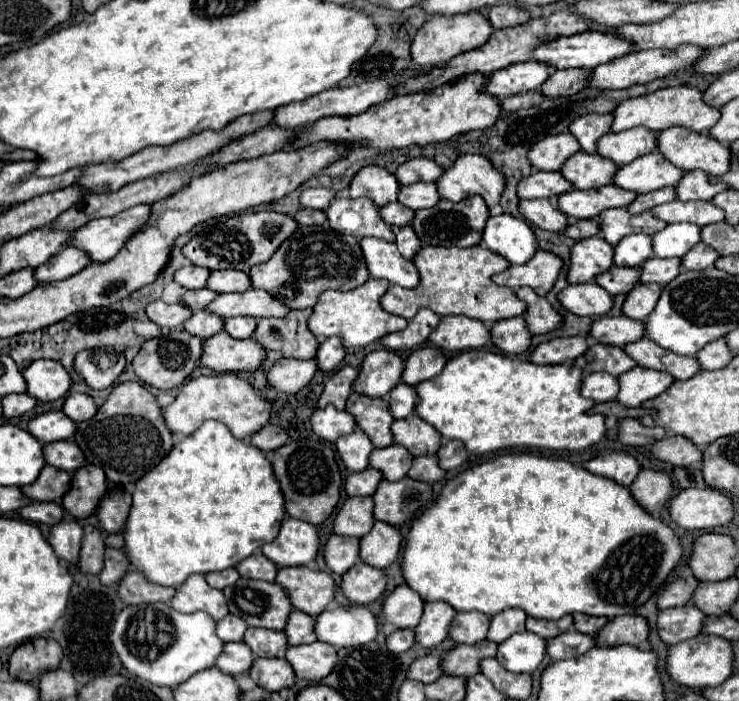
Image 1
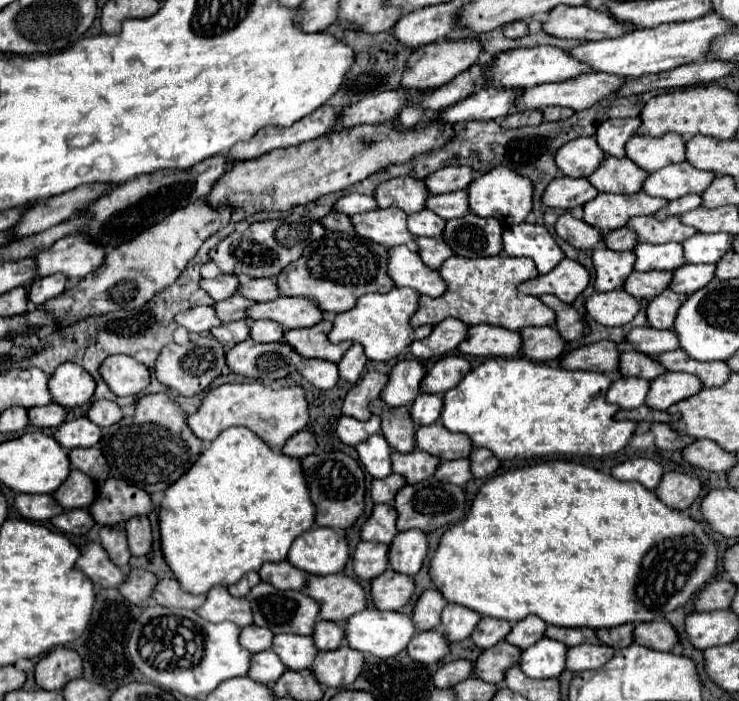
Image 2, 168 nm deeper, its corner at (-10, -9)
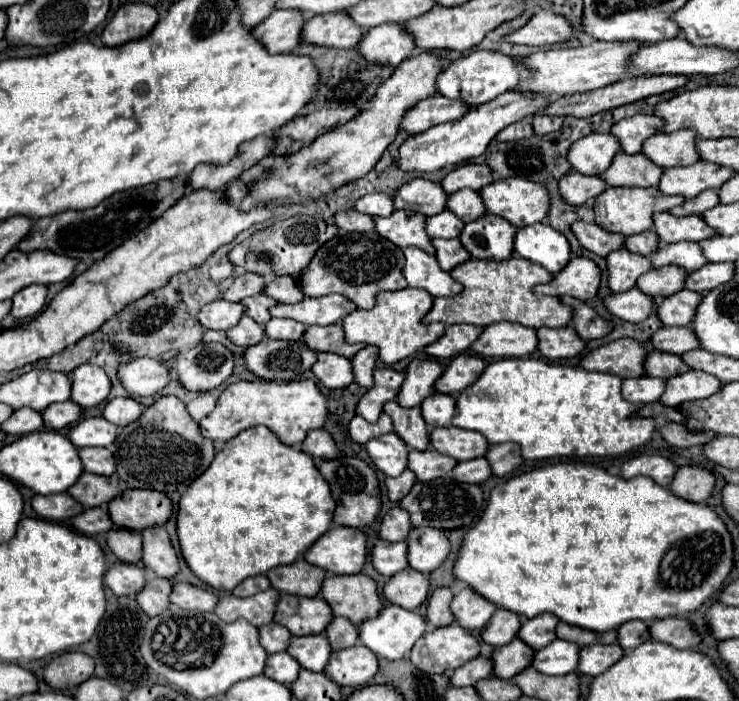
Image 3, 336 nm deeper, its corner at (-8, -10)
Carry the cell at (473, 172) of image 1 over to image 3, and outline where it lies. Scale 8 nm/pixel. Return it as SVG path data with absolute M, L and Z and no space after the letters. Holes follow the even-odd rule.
M525 178L497 180L481 190L487 212L509 220L517 228L543 222L549 214L549 192Z

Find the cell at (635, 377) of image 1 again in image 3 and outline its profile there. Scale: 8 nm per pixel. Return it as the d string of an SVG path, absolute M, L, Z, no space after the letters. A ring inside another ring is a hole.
M689 370L685 374L667 380L667 388L661 396L661 404L677 408L683 402L709 398L717 390L721 390L721 386L723 386L721 380L717 380L715 376L701 370Z

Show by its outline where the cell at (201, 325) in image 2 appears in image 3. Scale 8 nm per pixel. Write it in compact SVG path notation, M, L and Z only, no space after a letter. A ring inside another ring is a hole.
M219 298L219 300L201 308L199 320L201 320L203 328L229 330L241 320L243 312L245 312L243 304L233 304L233 302L227 302L227 300Z

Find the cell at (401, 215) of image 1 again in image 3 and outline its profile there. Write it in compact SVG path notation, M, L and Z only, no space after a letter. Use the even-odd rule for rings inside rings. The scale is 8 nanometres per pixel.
M451 210L427 218L427 232L431 238L459 238L463 226L461 218L457 218Z

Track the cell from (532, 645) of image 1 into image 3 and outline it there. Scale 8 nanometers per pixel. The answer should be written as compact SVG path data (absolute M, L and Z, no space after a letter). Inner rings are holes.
M553 640L549 646L535 652L533 666L543 674L569 674L573 670L557 670L557 668L577 668L579 664L579 646L565 640Z

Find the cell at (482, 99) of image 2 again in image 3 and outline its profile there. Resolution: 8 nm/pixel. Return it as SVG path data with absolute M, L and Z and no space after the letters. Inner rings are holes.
M435 94L433 98L421 100L417 102L417 106L411 106L401 120L400 129L407 134L417 134L421 130L427 130L429 126L457 120L461 118L461 114L465 114L465 110L467 106L463 106L461 102Z

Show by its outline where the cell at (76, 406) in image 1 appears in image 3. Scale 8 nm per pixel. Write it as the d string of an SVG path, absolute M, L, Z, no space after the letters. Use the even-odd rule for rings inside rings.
M113 398L113 400L107 404L103 416L105 416L109 422L117 424L117 426L127 426L127 424L131 424L131 422L137 422L143 412L145 412L145 406L139 404L139 402L133 400L133 398Z

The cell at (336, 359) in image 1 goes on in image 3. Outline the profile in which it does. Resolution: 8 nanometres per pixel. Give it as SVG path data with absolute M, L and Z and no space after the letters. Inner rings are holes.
M365 346L363 350L359 350L353 358L353 374L355 374L355 382L359 386L373 386L373 370L377 366L377 346Z

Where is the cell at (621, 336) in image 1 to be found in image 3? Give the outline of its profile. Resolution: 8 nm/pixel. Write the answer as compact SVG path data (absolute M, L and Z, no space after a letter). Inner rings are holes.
M663 326L653 334L651 344L655 346L655 350L671 352L677 356L685 354L687 350L699 348L699 342L697 342L697 336L693 334L693 328L687 328L687 326L673 326L673 328Z

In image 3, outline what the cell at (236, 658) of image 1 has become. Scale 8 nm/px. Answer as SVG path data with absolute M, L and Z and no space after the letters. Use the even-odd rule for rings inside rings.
M277 652L271 654L267 658L267 666L265 666L265 676L283 682L283 684L293 684L297 680L301 666L299 662L295 662L293 656L289 656L287 652Z

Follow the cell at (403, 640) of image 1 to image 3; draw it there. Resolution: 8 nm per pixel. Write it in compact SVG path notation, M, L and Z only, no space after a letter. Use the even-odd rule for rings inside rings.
M457 622L427 632L411 650L411 662L429 674L445 674L479 656L477 638Z

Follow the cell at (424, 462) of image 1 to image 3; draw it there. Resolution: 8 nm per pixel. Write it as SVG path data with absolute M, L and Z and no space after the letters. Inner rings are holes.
M475 458L467 462L459 462L453 470L453 476L459 482L469 482L469 484L481 484L491 476L491 466L487 458Z

